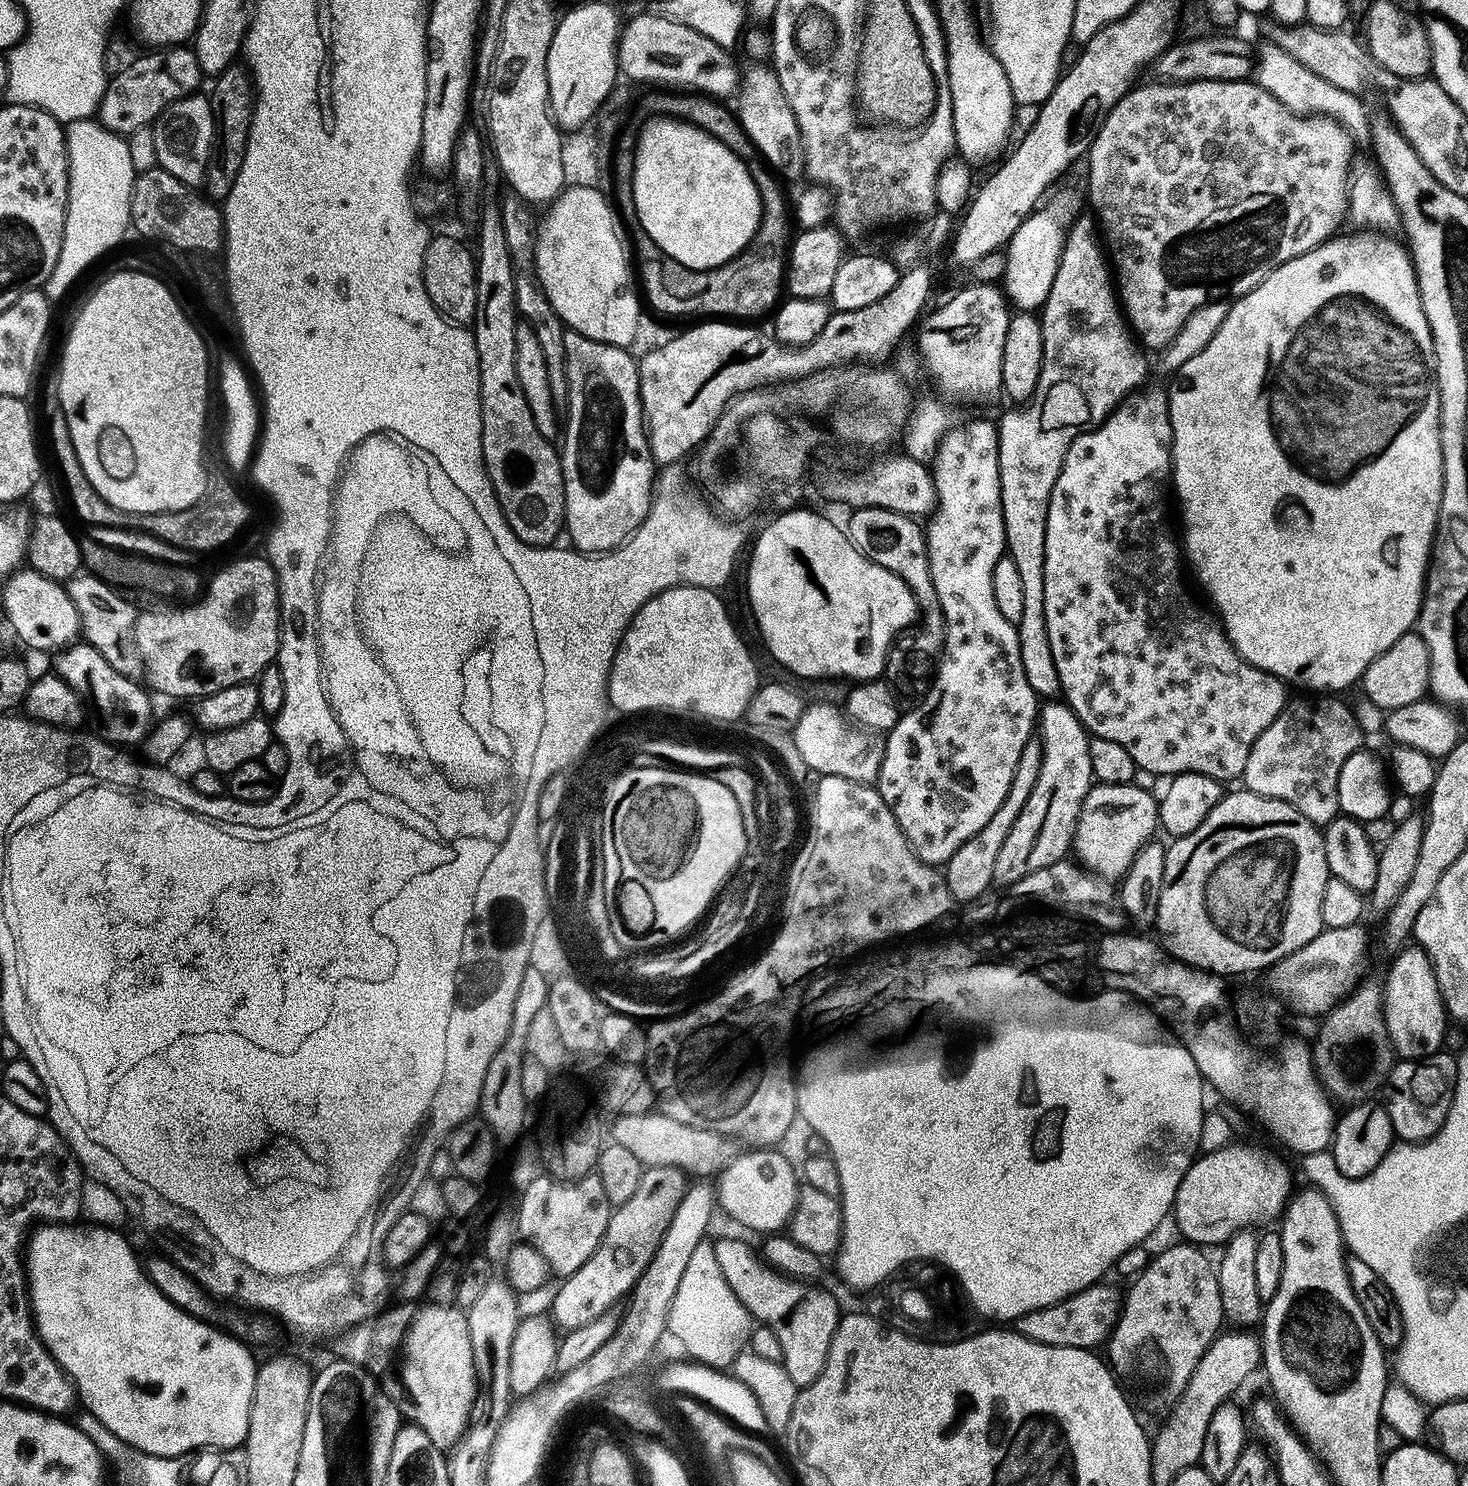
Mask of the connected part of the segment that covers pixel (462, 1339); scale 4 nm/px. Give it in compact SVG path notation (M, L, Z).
M401 1303L398 1308L389 1307L375 1318L363 1320L353 1328L347 1328L335 1337L335 1355L352 1364L359 1364L361 1368L367 1368L373 1373L379 1387L400 1409L401 1417L426 1430L426 1434L430 1434L430 1438L440 1449L448 1450L465 1435L464 1427L469 1427L472 1405L476 1403L478 1381L474 1354L470 1350L467 1315L451 1303L424 1303Z

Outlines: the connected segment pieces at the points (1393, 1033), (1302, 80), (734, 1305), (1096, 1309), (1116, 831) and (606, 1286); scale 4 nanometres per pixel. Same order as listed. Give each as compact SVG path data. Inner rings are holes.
M1418 946L1411 947L1395 953L1396 961L1388 972L1388 981L1382 984L1382 999L1395 1055L1406 1060L1421 1060L1423 1056L1441 1051L1446 1025L1445 997L1440 996L1441 985L1434 978L1426 953Z
M1265 42L1259 50L1256 50L1254 78L1258 86L1264 88L1272 97L1282 102L1284 106L1297 116L1305 118L1310 116L1330 116L1332 119L1340 121L1349 132L1349 135L1356 138L1360 136L1364 140L1371 137L1370 115L1368 116L1365 106L1360 102L1361 97L1359 95L1341 90L1338 86L1332 86L1328 82L1323 81L1322 78L1311 73L1310 70L1306 69L1306 66L1302 66L1300 62L1295 61L1294 58L1290 57L1290 54L1286 54L1276 44Z
M705 1240L694 1248L690 1259L686 1264L686 1271L675 1291L674 1299L671 1302L667 1314L667 1331L680 1342L687 1354L687 1357L710 1366L715 1369L727 1369L740 1351L745 1349L748 1342L748 1335L752 1329L752 1319L747 1310L738 1302L737 1296L722 1277L718 1270L717 1260L713 1257L713 1243Z
M1108 1282L1091 1284L1086 1290L1074 1294L1049 1308L1041 1308L1039 1312L1027 1312L1016 1317L1014 1330L1034 1342L1042 1342L1046 1346L1070 1346L1096 1350L1107 1341L1109 1332L1120 1316L1122 1303L1121 1289L1111 1288Z
M1095 783L1088 789L1080 804L1080 816L1073 832L1073 853L1085 868L1109 882L1119 881L1133 862L1133 858L1157 831L1159 803L1146 789L1135 783Z
M674 1165L645 1167L638 1178L638 1187L634 1194L626 1198L626 1202L612 1208L612 1217L608 1219L606 1234L598 1242L594 1254L574 1274L563 1277L558 1296L552 1300L550 1312L560 1316L555 1318L557 1329L569 1330L590 1323L604 1313L607 1313L618 1300L623 1301L631 1293L638 1278L650 1266L658 1246L662 1242L662 1234L666 1234L666 1226L670 1226L670 1218L674 1218L674 1210L678 1210L678 1202L682 1202L686 1191L686 1173Z

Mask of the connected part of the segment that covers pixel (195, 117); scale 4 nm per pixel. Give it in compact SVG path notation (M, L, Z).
M197 94L175 100L151 125L154 136L156 163L182 183L189 186L203 185L208 169L208 159L212 157L212 145L216 138L216 123L212 113L212 101L207 95Z

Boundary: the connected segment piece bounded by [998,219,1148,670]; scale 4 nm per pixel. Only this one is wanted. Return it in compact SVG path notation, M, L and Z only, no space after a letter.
M1073 219L1064 237L1058 274L1054 278L1054 286L1050 286L1050 294L1042 309L1044 363L1040 365L1036 390L1032 393L1030 402L1021 407L1025 407L1021 412L1008 412L998 420L1004 539L1007 555L1018 566L1018 574L1022 577L1022 618L1018 631L1020 657L1026 670L1032 670L1035 664L1052 664L1044 613L1044 535L1048 517L1048 498L1052 494L1053 486L1056 485L1060 465L1070 443L1068 431L1071 428L1080 430L1085 426L1096 426L1107 420L1109 412L1129 394L1135 393L1139 389L1136 387L1148 376L1148 360L1140 353L1141 345L1134 339L1130 325L1118 303L1105 249L1094 231L1093 221L1089 220Z

